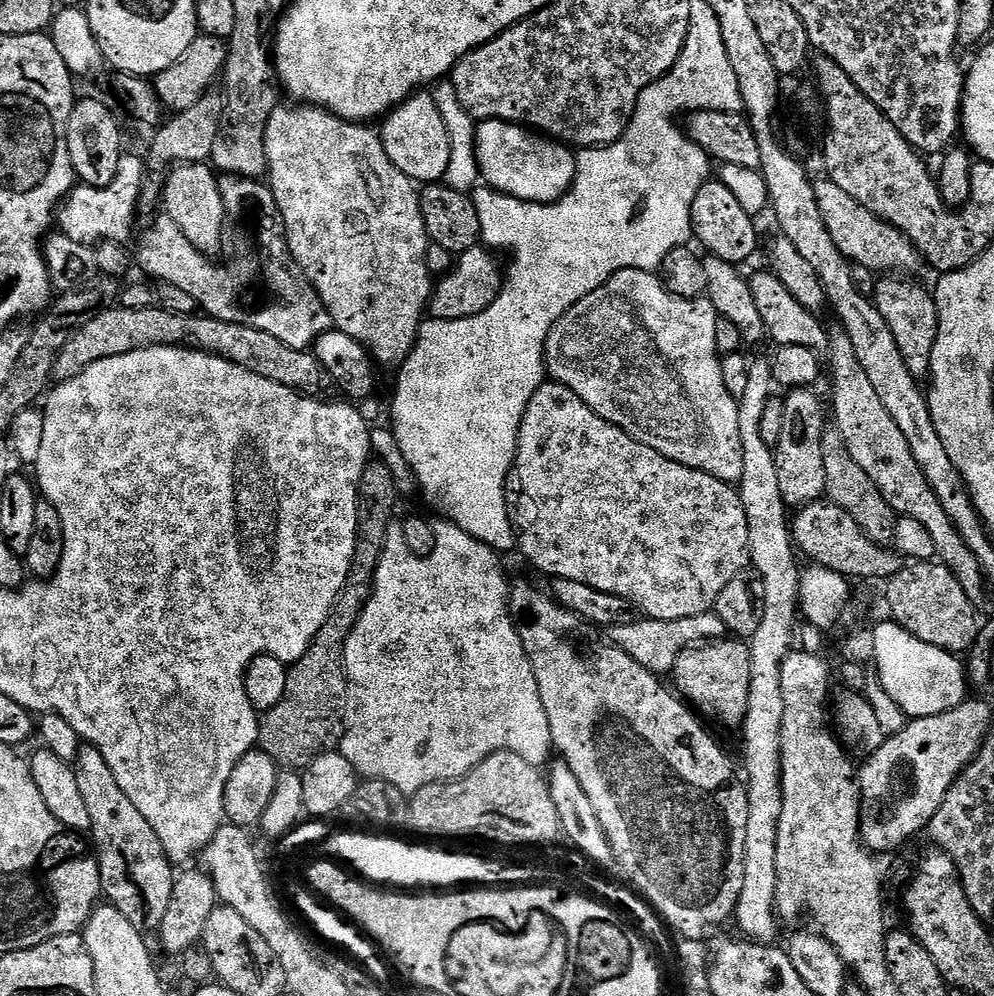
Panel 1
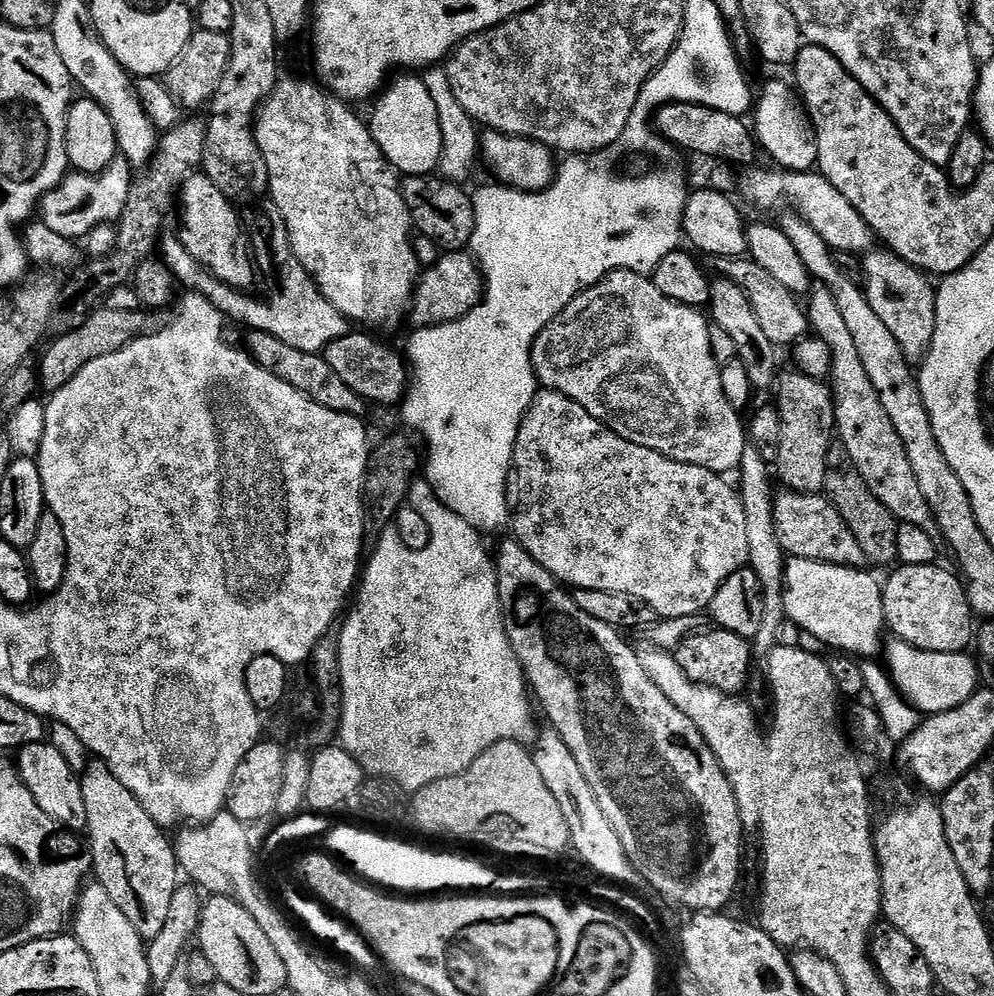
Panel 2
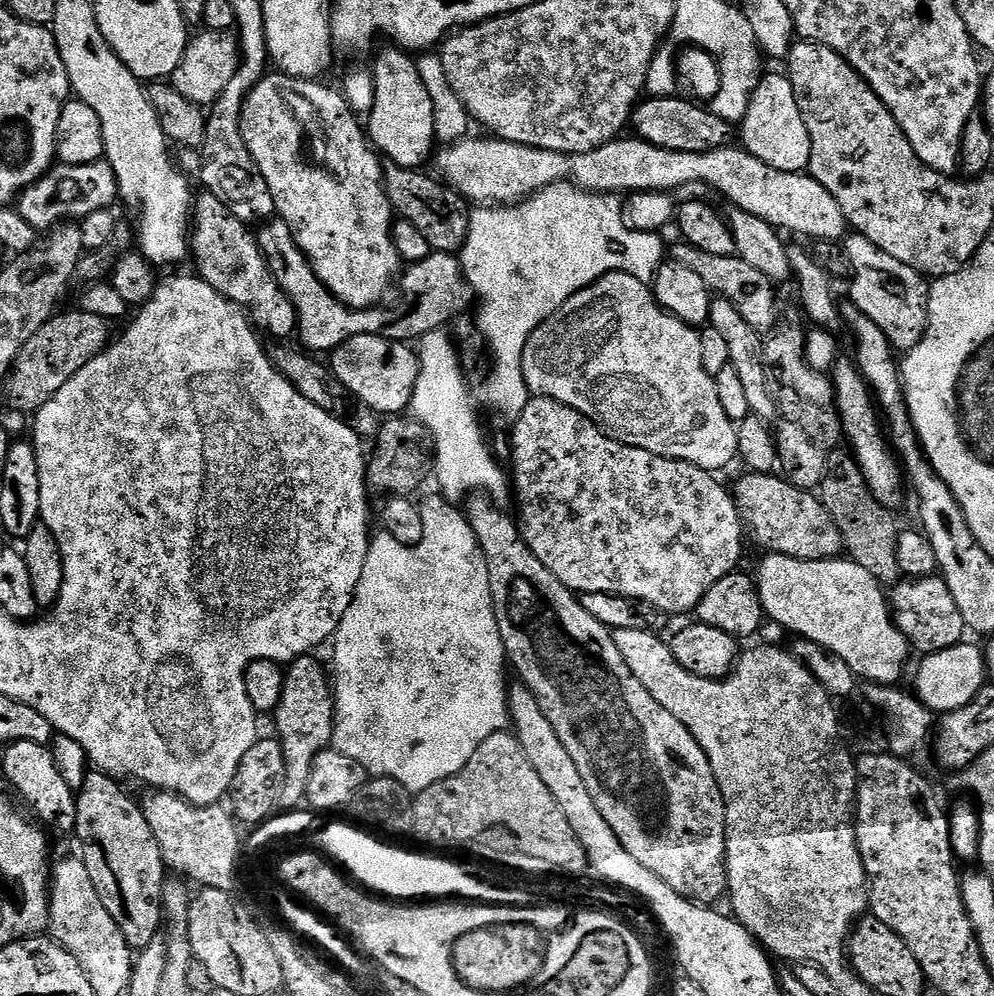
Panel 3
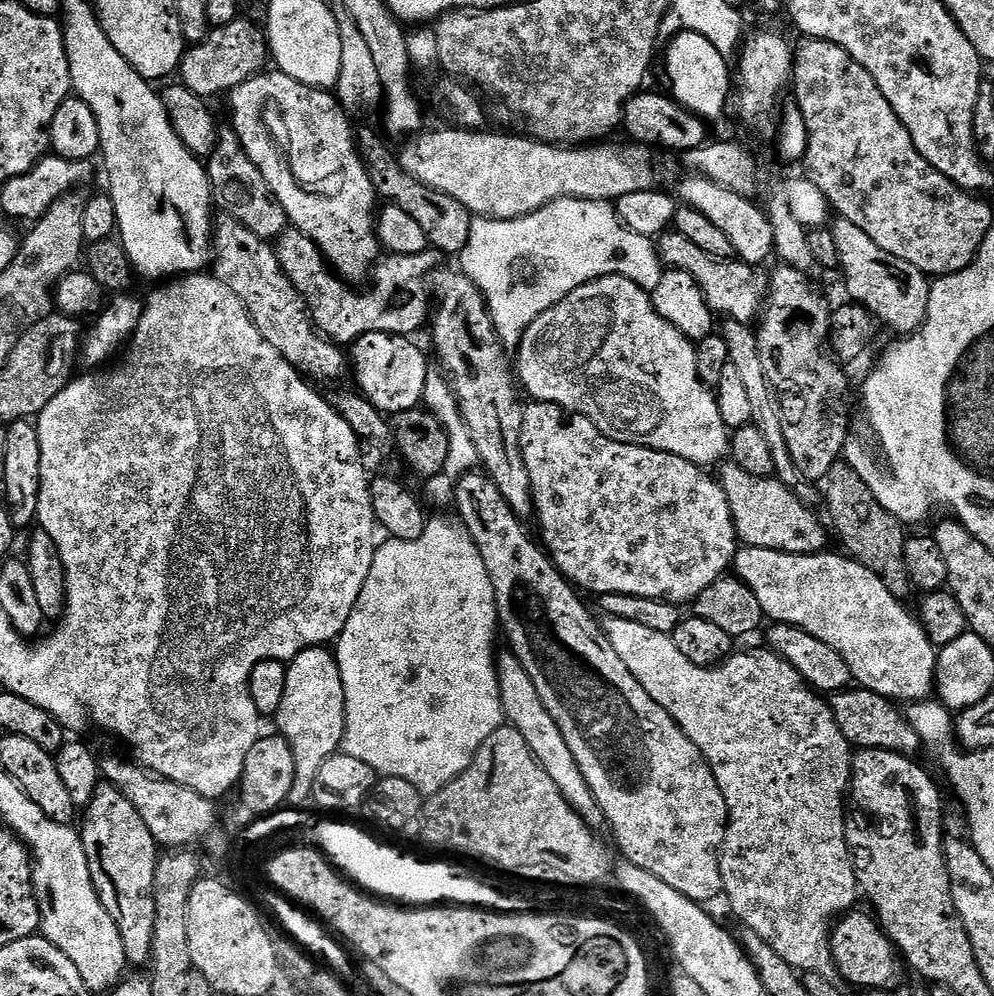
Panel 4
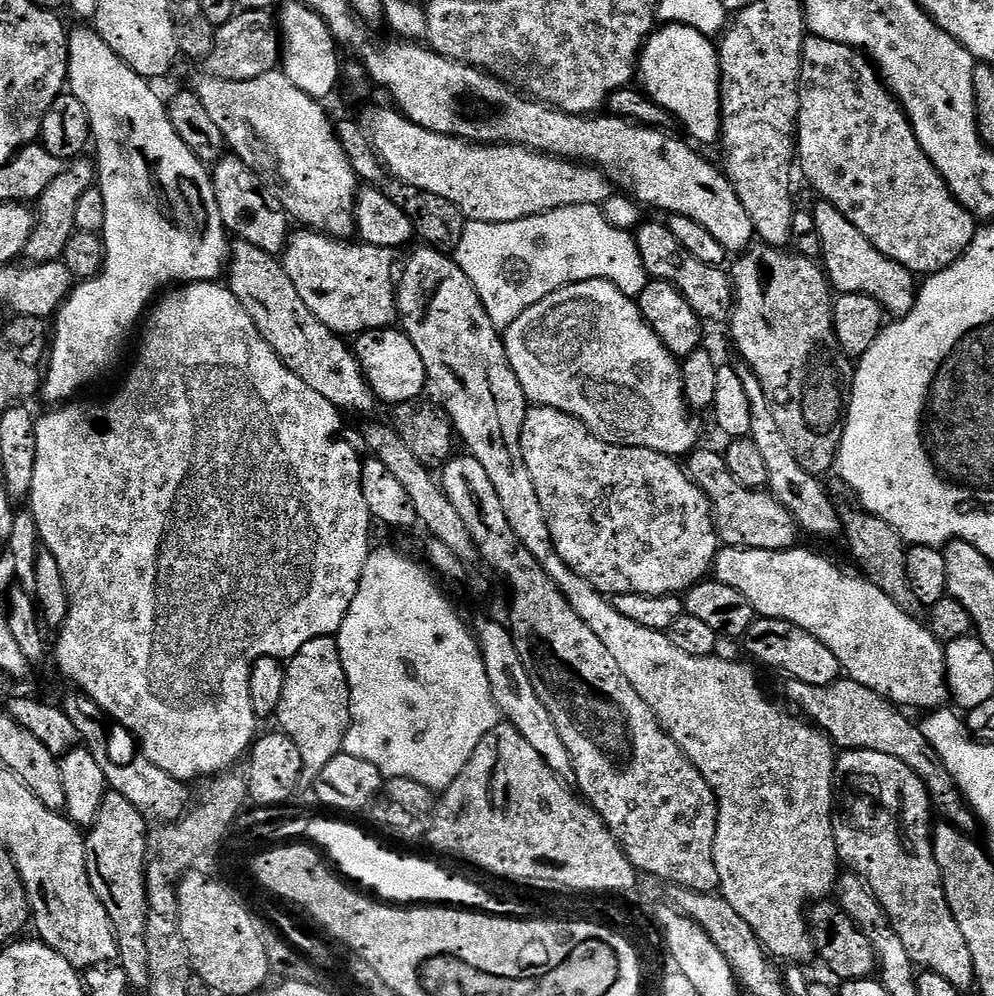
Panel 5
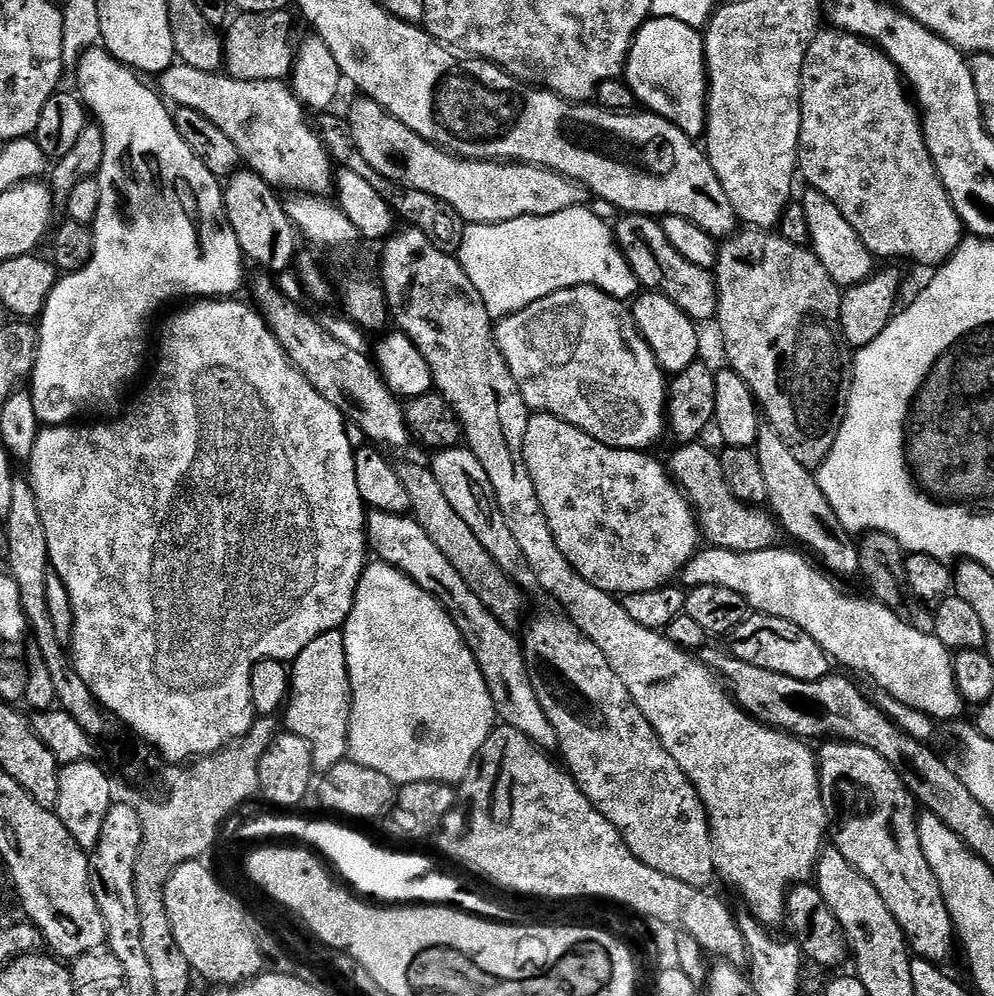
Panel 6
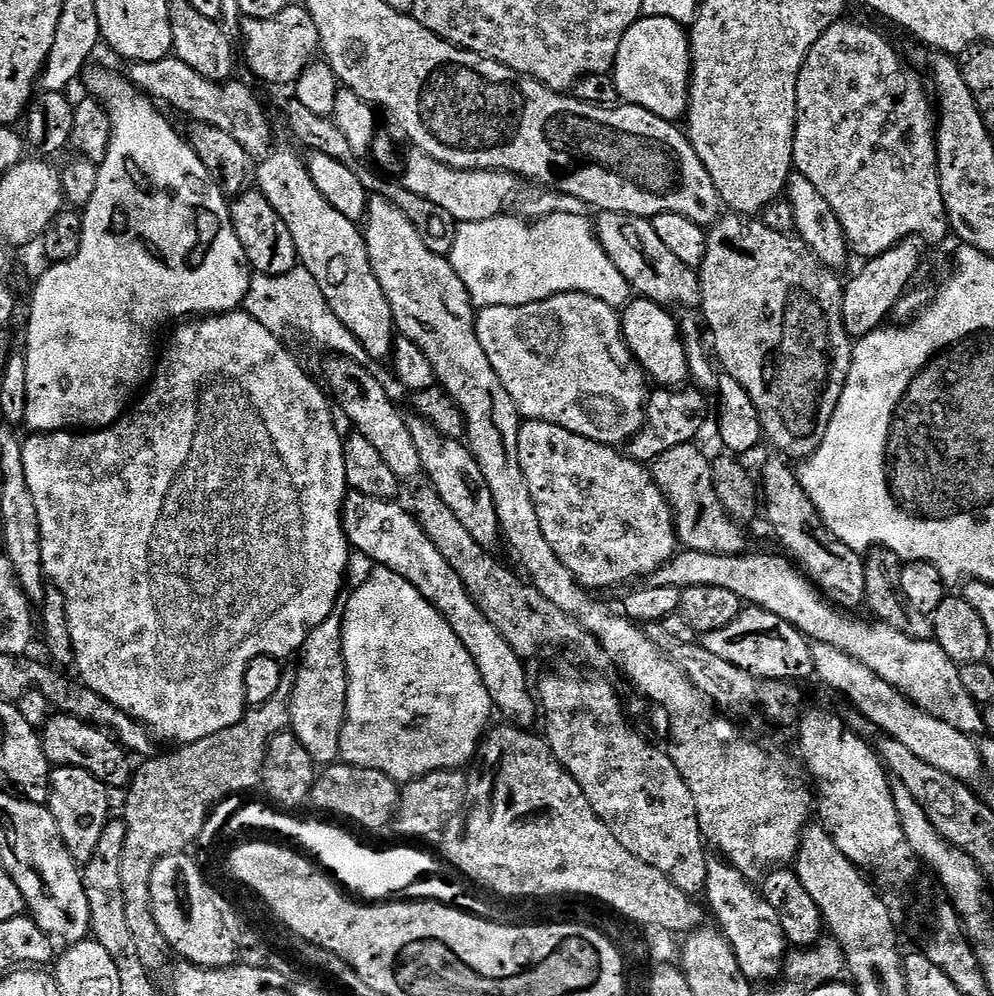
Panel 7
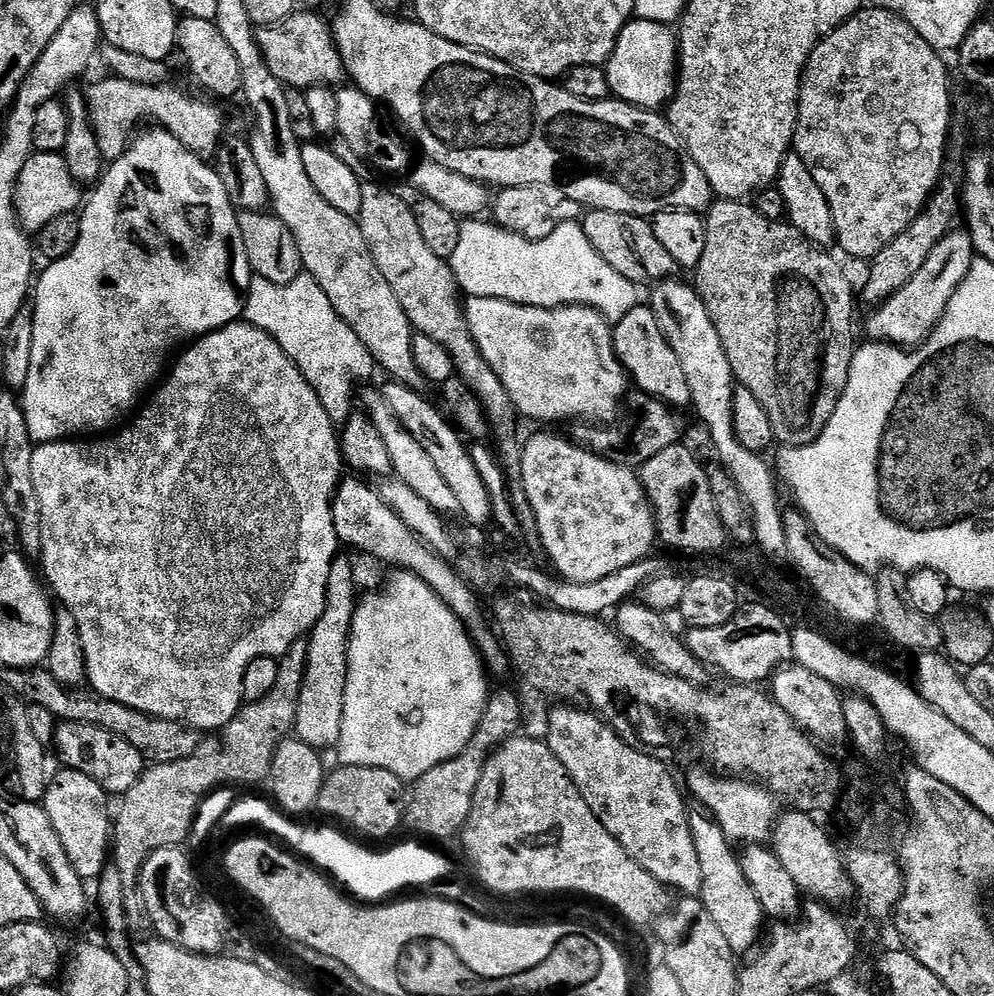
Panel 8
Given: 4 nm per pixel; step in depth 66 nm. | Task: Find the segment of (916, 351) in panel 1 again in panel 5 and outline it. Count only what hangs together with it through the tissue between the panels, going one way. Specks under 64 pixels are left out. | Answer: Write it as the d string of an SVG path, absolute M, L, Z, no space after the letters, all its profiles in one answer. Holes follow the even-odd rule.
M820 202L812 216L821 235L822 267L833 289L874 298L892 318L910 314L918 291L918 280L911 270L879 252L832 204Z

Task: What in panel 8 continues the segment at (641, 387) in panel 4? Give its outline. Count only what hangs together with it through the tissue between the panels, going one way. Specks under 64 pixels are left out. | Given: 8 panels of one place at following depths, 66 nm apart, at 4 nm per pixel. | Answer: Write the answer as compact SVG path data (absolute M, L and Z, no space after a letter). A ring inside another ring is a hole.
M477 296L467 303L462 311L473 341L523 419L525 416L528 420L580 420L576 422L587 422L592 426L604 426L617 419L616 411L619 408L621 411L626 396L626 373L612 349L612 328L600 312L581 304L539 308Z

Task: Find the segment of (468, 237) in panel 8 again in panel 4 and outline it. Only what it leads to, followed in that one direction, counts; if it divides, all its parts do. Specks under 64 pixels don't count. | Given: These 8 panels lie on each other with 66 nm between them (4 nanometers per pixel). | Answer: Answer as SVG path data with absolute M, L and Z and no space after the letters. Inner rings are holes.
M574 198L555 200L537 212L513 220L473 219L470 238L463 252L459 253L458 260L464 275L475 282L476 289L488 303L488 313L492 315L496 337L505 346L519 345L530 322L534 322L538 314L550 310L550 306L566 298L566 294L578 286L597 280L599 276L621 276L633 280L640 288L651 290L658 286L662 271L657 245L649 237L639 236L623 227L615 207L609 201L594 202Z

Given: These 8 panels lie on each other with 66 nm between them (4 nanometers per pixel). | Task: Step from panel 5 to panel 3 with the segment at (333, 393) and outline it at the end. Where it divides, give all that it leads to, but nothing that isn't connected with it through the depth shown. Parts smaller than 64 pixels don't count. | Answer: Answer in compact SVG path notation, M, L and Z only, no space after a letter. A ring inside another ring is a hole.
M207 190L195 197L190 217L190 260L196 263L195 271L218 294L233 300L244 309L261 333L269 332L276 338L288 338L297 331L296 311L278 286L270 270L264 251L260 249L257 233L240 220L214 194ZM264 331L264 332L263 332Z

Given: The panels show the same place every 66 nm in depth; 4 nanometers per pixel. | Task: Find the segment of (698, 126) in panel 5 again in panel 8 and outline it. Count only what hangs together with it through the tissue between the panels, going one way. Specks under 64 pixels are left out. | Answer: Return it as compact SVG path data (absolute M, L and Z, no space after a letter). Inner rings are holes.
M635 18L628 21L617 36L617 42L606 65L608 73L608 91L615 99L625 100L635 108L660 110L672 99L678 75L678 36L667 24L646 22Z

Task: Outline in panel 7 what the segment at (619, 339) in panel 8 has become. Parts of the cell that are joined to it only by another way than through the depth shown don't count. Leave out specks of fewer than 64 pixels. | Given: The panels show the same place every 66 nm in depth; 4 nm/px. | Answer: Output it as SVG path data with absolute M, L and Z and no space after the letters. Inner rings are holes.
M629 299L622 308L624 340L649 381L661 388L679 388L687 385L690 380L688 355L684 349L685 337L682 335L681 325L676 325L675 318L668 312L671 311L665 305L653 300Z

